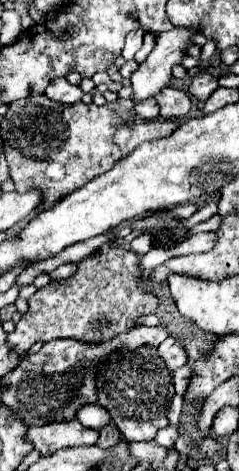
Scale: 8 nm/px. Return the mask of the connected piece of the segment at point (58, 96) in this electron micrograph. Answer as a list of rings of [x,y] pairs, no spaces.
[[[57,78],[57,80],[53,80],[53,82],[47,86],[45,94],[47,94],[51,100],[63,102],[63,104],[75,104],[75,102],[79,102],[79,100],[85,96],[85,92],[83,92],[79,86],[69,84],[67,78]]]

